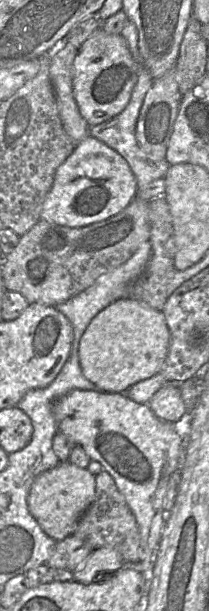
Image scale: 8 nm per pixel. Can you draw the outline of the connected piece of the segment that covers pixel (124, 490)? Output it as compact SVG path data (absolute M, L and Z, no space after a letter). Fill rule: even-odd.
M74 389L74 390L70 391L70 392L68 392L67 394L63 395L62 397L58 398L55 401L55 403L53 404L52 410L53 410L53 415L55 417L56 423L57 423L58 433L62 433L65 436L67 436L75 445L81 446L84 449L84 451L86 452L86 454L90 457L90 459L98 461L102 465L103 469L105 471L107 471L112 476L112 478L114 479L115 484L116 484L118 490L124 496L125 501L126 501L129 509L131 510L132 514L135 517L136 523L137 523L138 528L139 528L139 534L140 534L140 548L141 548L140 549L140 557L141 557L140 563L139 563L138 566L127 566L127 567L135 567L135 568L138 568L138 569L142 570L144 573L149 573L151 568L152 568L152 566L153 566L154 558L156 556L157 549L158 549L158 546L159 546L159 542L160 542L161 537L162 537L162 531L163 531L163 528L164 528L167 516L168 516L168 512L163 507L163 500L164 500L166 491L168 489L168 484L169 484L170 478L171 478L171 476L173 474L179 474L180 469L181 469L181 467L183 466L183 463L184 463L184 449L186 447L186 443L187 443L187 441L189 439L189 435L190 435L190 424L189 424L190 423L190 413L186 411L186 413L182 416L181 420L178 421L178 422L166 422L166 421L163 421L163 420L159 419L153 413L152 409L149 407L148 404L136 403L136 402L132 401L131 399L129 399L128 397L126 397L126 394L124 394L124 393L106 393L106 392L97 392L97 391L79 390L79 389Z

